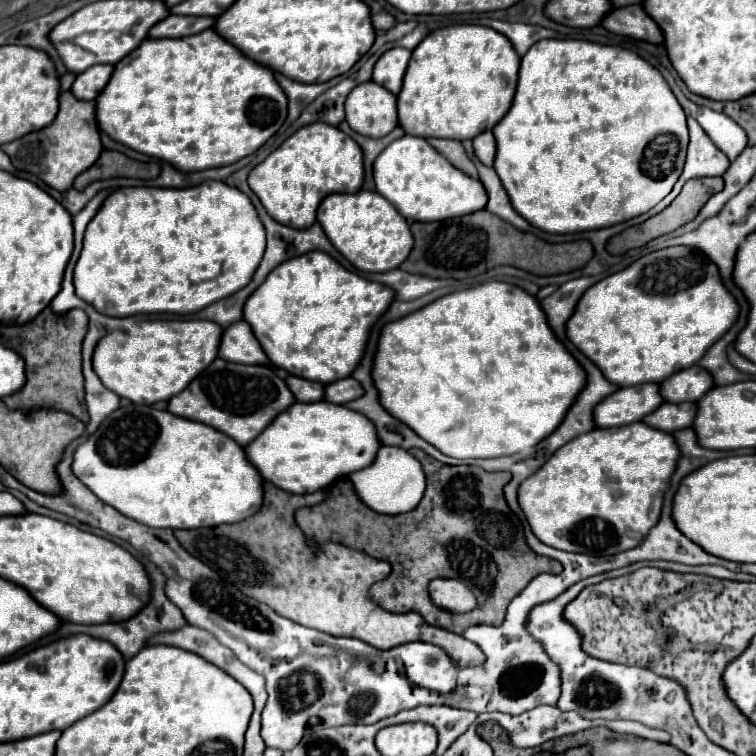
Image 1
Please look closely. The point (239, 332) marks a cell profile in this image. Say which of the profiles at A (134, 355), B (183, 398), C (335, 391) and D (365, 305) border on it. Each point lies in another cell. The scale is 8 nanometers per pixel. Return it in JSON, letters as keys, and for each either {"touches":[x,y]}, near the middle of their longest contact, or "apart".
{"A":{"touches":[219,342]},"B":{"touches":[242,363]},"C":"apart","D":{"touches":[258,341]}}

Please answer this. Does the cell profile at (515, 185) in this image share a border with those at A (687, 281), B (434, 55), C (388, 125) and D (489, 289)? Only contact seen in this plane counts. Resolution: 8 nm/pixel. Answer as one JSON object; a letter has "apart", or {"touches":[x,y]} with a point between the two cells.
{"A":"apart","B":{"touches":[513,96]},"C":"apart","D":"apart"}

